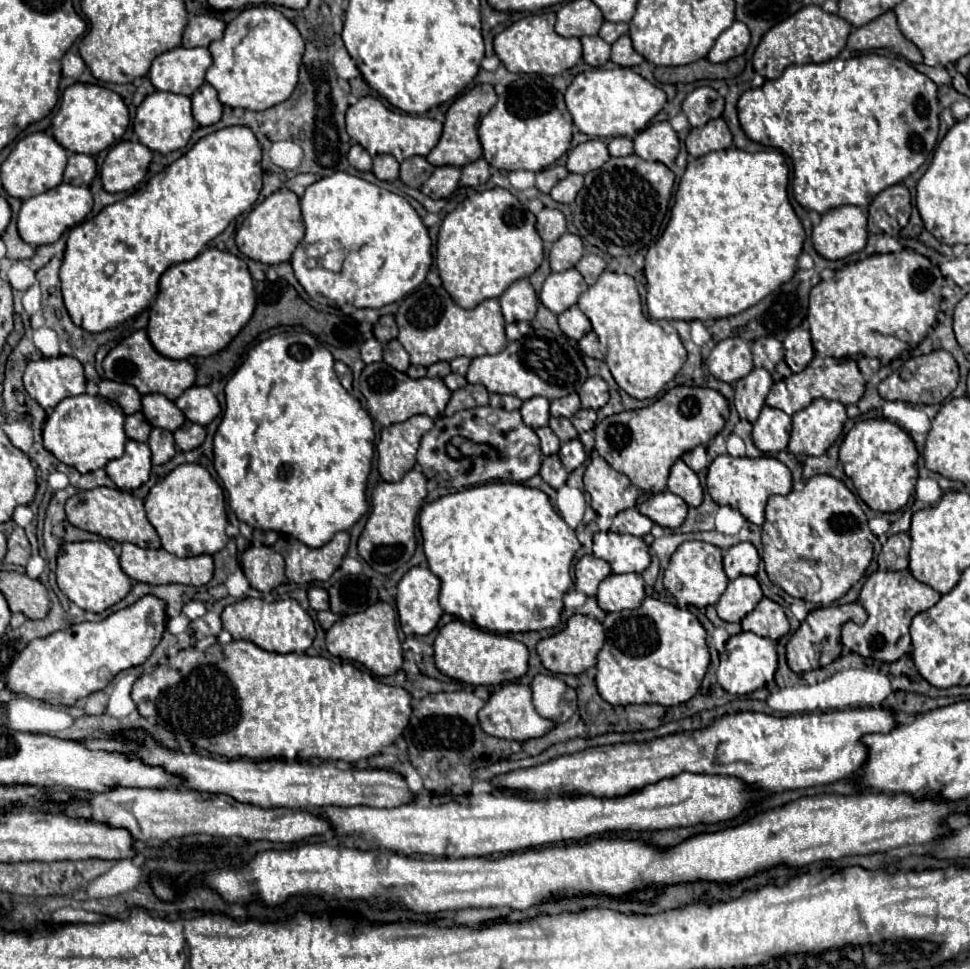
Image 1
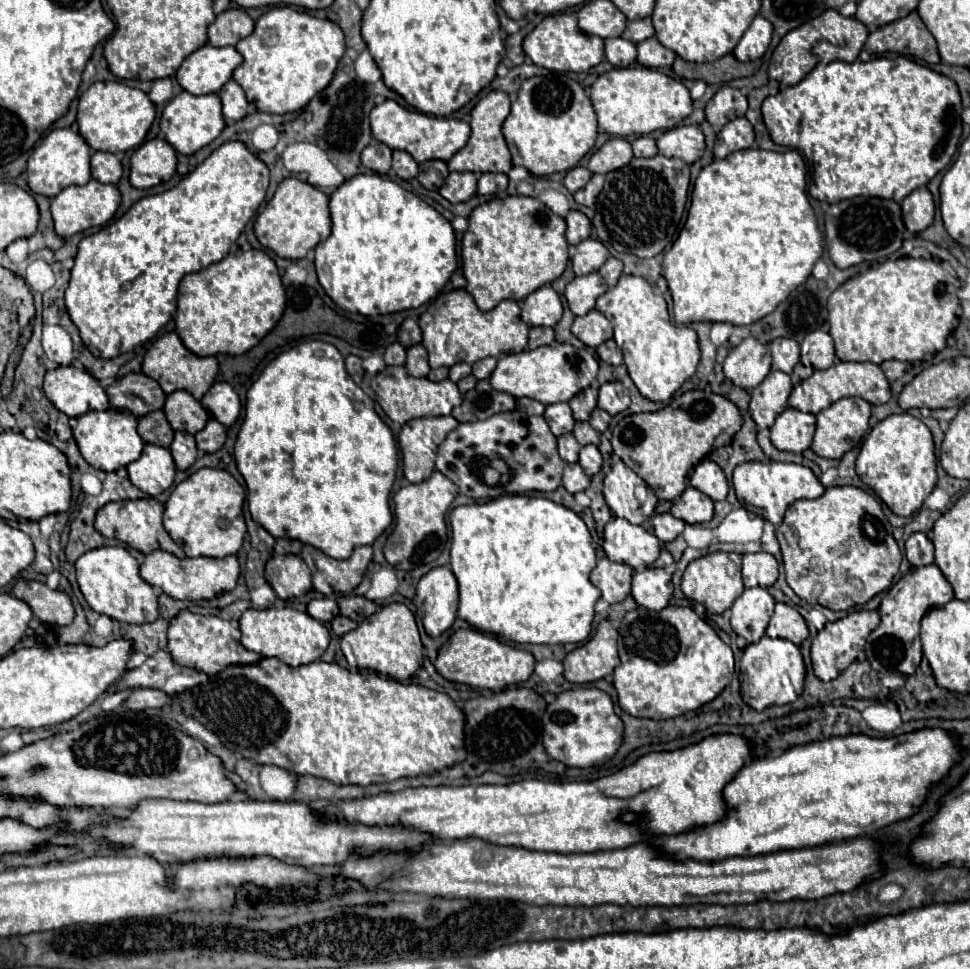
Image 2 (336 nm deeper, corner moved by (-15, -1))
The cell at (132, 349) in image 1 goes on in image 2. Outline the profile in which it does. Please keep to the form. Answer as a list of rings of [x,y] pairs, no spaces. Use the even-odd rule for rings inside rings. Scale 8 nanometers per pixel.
[[[164,333],[160,339],[156,339],[156,343],[150,347],[150,351],[144,357],[142,363],[142,373],[146,373],[148,377],[156,379],[162,387],[164,393],[172,393],[178,389],[184,389],[188,393],[192,393],[196,399],[202,399],[204,393],[210,389],[210,385],[216,379],[218,373],[218,361],[216,357],[200,357],[194,355],[192,351],[188,351],[182,343],[182,339],[178,337],[178,333]]]

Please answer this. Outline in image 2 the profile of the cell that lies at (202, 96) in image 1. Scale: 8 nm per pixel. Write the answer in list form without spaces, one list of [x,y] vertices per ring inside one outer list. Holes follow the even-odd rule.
[[[228,81],[218,95],[222,99],[222,113],[228,123],[240,121],[244,119],[244,115],[248,115],[248,101],[244,89],[236,81]]]

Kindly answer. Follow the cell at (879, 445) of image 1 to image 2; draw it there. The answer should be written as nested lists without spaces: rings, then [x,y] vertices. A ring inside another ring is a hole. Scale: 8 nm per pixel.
[[[910,413],[890,415],[864,439],[856,473],[900,517],[912,517],[936,485],[936,455],[930,429]]]

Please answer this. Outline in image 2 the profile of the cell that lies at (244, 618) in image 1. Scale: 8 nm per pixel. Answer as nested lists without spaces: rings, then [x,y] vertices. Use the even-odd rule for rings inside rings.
[[[292,607],[284,609],[246,609],[244,615],[240,617],[240,643],[244,649],[254,651],[262,657],[276,657],[282,663],[290,667],[306,665],[322,657],[330,643],[330,631],[316,619],[312,619],[308,613],[296,611]]]

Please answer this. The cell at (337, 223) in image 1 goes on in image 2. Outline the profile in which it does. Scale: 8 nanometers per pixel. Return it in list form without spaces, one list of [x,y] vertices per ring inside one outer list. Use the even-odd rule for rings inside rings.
[[[372,173],[344,181],[330,195],[330,213],[332,235],[314,248],[314,265],[320,285],[344,311],[360,315],[388,315],[404,309],[416,309],[434,299],[458,267],[456,235],[450,221],[386,176]]]

